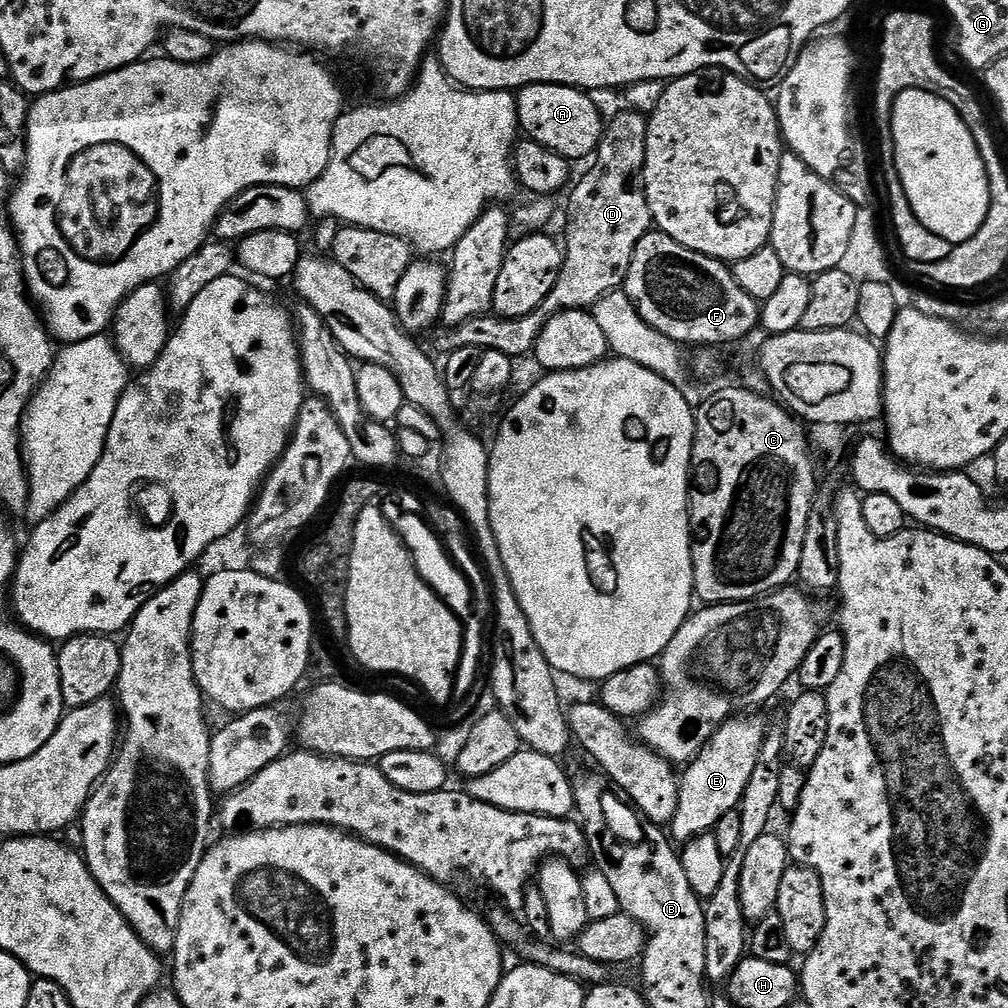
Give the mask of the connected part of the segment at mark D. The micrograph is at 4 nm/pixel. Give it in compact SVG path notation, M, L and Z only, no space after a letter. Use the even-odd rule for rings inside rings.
M627 110L609 119L604 125L604 136L597 146L592 169L571 189L572 197L568 200L568 225L564 228L562 251L564 261L560 267L560 276L556 285L546 294L546 298L529 316L504 320L495 314L470 318L458 327L451 329L450 342L452 348L478 348L481 352L498 350L498 354L506 354L519 358L533 351L538 334L542 334L542 326L554 314L574 310L575 308L591 309L603 296L623 289L624 279L630 270L630 262L634 258L634 250L638 242L653 227L652 215L648 199L644 193L644 163L646 162L646 138L648 137L648 116L641 112Z

